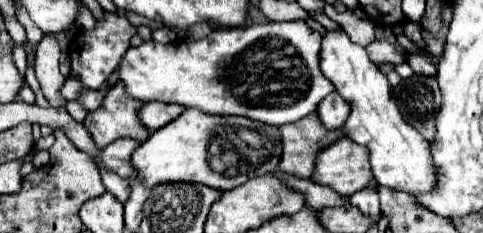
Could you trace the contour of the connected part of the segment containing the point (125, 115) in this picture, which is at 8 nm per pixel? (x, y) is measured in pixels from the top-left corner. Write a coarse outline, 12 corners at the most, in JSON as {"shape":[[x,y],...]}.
{"shape":[[118,82],[86,118],[98,146],[118,138],[144,142],[144,104]]}

